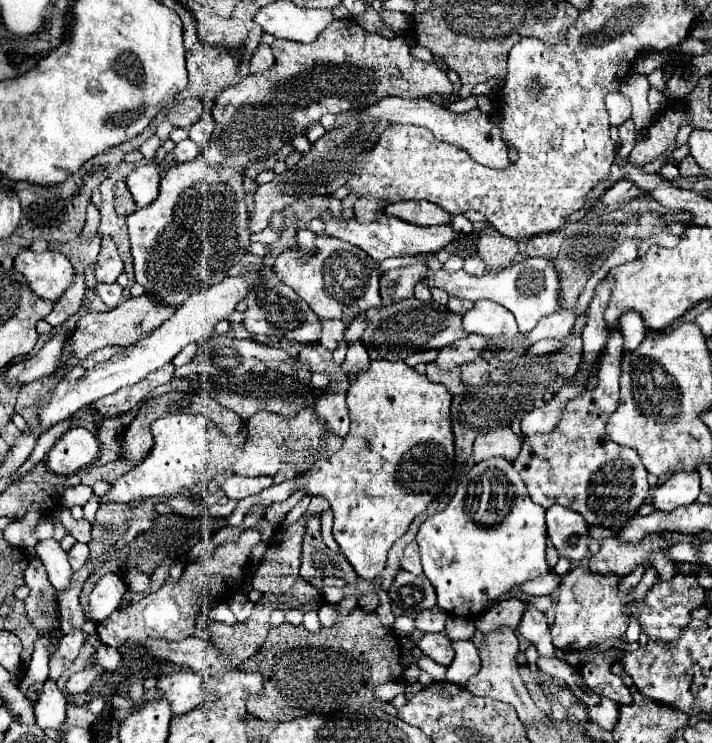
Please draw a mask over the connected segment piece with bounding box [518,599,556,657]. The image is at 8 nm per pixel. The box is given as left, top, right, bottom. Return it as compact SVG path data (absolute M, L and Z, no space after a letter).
M530 599L526 601L524 613L522 613L522 621L518 625L518 635L522 635L526 641L530 641L536 649L540 657L554 657L556 649L550 641L550 627L548 627L548 619L544 613L540 613Z

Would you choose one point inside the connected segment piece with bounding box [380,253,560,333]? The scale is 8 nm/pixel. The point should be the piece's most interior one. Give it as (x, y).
(529, 290)

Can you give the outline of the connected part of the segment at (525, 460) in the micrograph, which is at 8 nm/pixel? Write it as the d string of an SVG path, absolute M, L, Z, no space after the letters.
M612 329L604 355L596 367L598 385L586 389L580 399L568 403L566 415L550 435L526 437L522 453L512 463L534 503L544 509L560 503L580 513L592 527L622 527L626 517L632 517L650 497L646 481L648 471L636 451L614 443L606 433L606 423L620 405L618 379L622 353L622 335L618 329Z

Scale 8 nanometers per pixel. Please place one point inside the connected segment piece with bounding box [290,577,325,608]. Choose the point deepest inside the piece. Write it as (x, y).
(305, 592)

